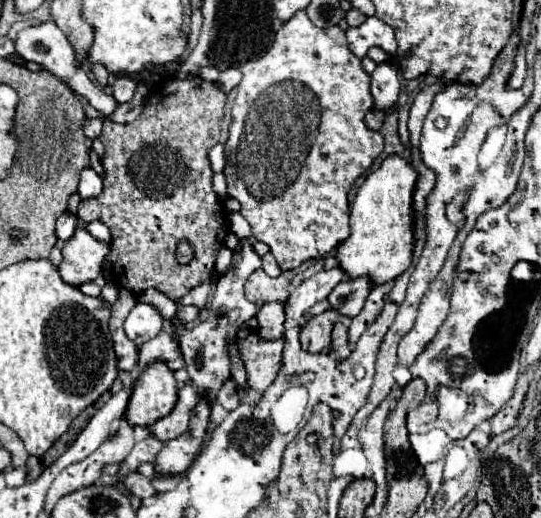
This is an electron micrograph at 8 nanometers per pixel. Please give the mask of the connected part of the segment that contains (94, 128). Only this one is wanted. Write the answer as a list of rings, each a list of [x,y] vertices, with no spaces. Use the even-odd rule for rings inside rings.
[[[86,119],[84,135],[88,139],[98,139],[100,137],[100,129],[102,129],[102,119]]]

